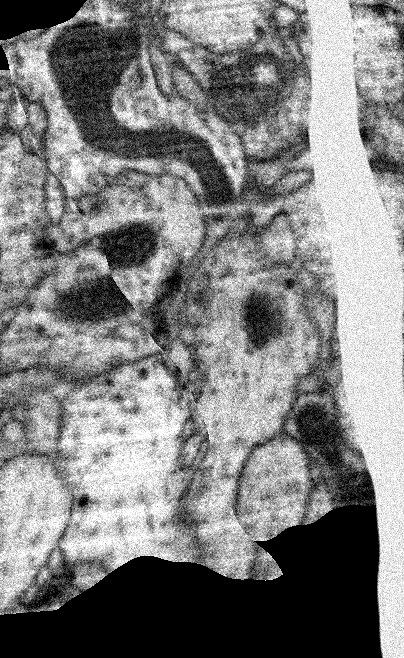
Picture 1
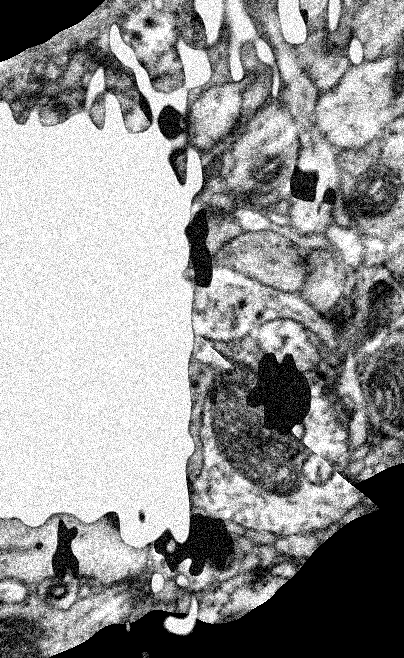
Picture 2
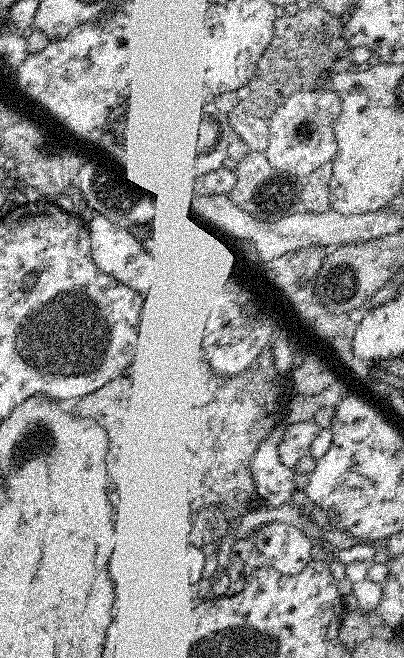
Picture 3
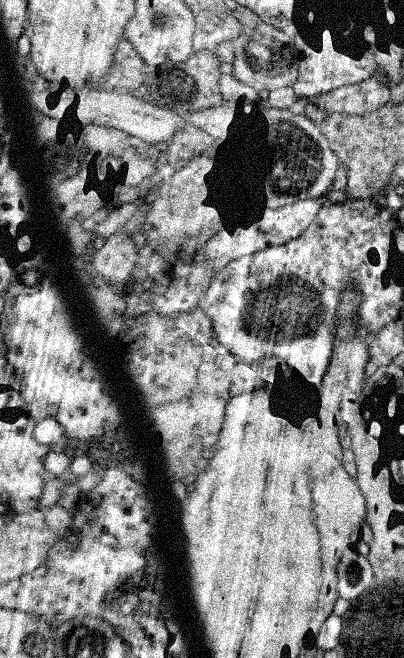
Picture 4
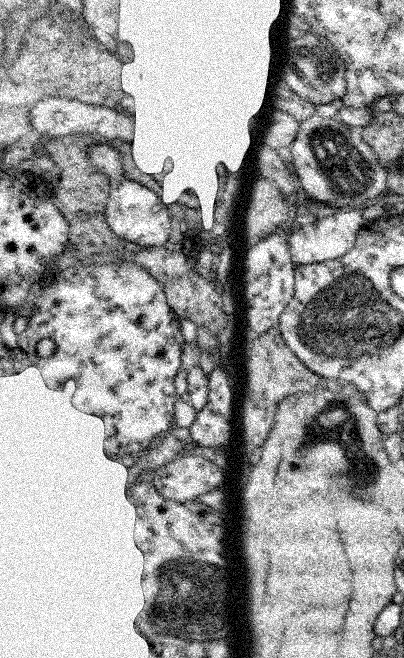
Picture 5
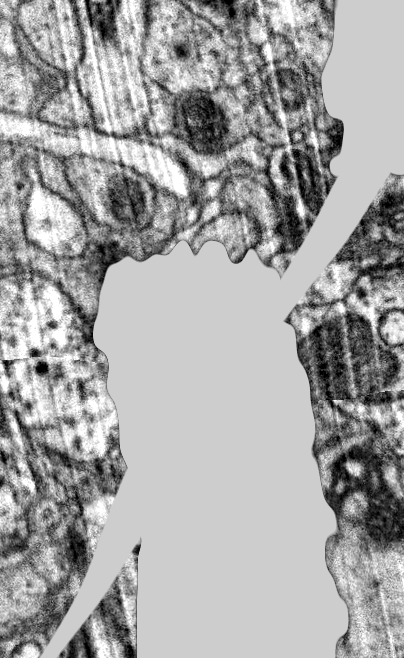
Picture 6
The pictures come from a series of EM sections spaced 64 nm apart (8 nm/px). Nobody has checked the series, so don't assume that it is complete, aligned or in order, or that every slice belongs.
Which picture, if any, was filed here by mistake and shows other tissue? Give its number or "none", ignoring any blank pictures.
1

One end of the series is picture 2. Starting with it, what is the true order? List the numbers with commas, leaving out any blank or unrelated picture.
2, 6, 5, 3, 4

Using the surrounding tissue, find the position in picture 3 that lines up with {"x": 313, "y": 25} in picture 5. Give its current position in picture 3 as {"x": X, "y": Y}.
{"x": 213, "y": 93}

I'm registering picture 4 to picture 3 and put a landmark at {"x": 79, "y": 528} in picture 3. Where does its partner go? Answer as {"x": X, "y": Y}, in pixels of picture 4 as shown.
{"x": 228, "y": 505}

